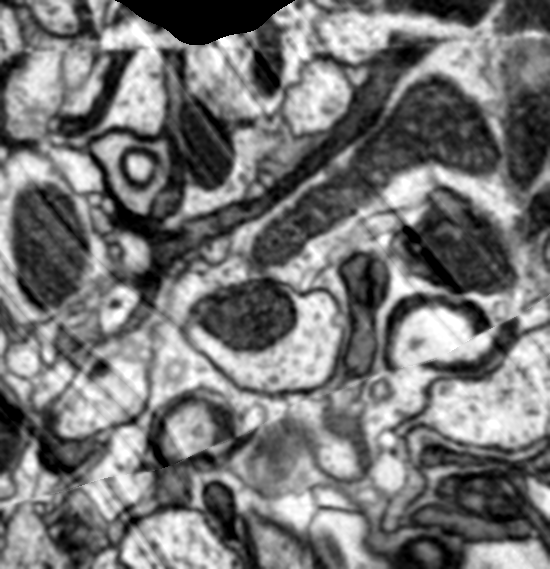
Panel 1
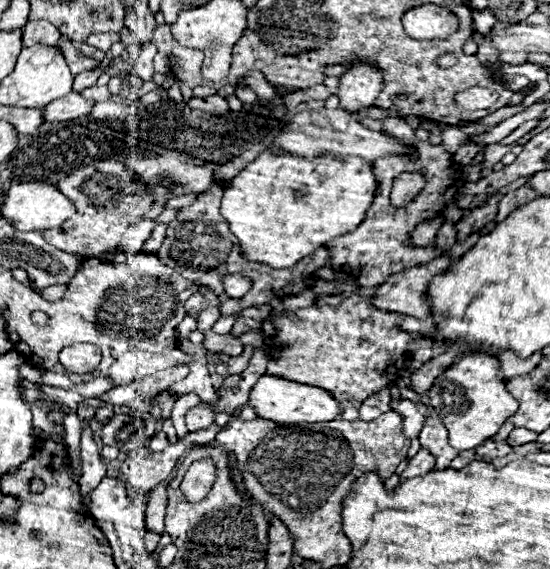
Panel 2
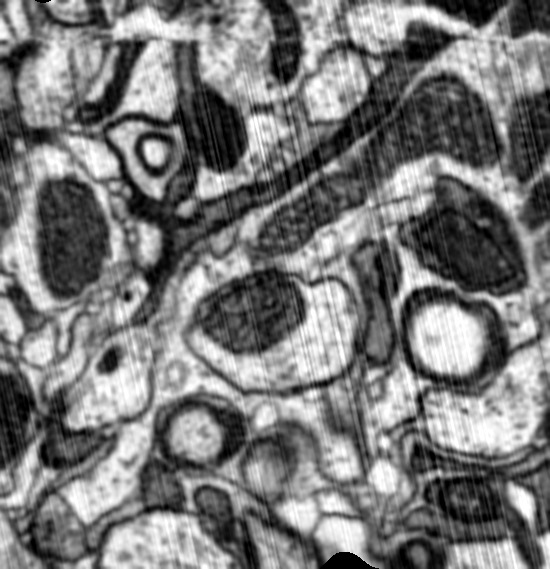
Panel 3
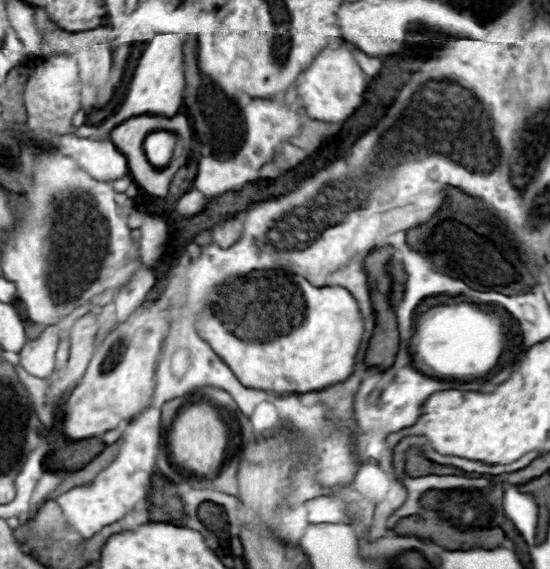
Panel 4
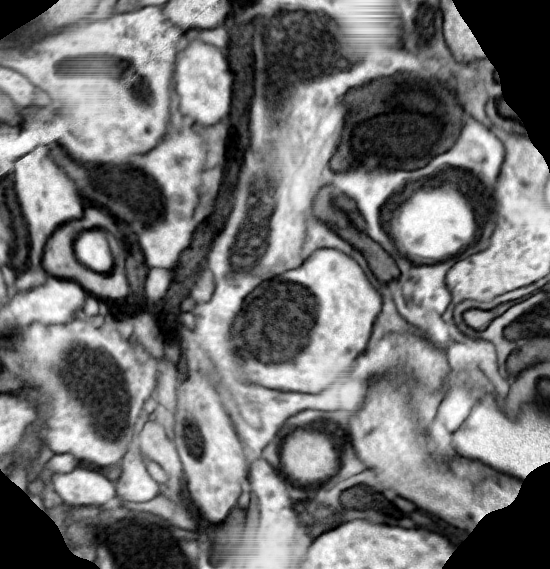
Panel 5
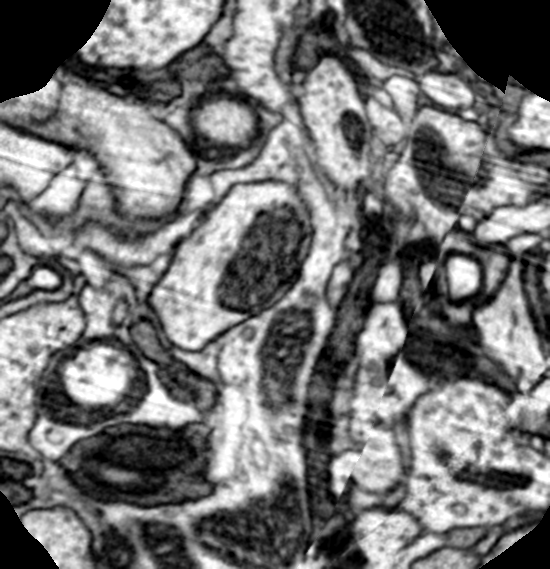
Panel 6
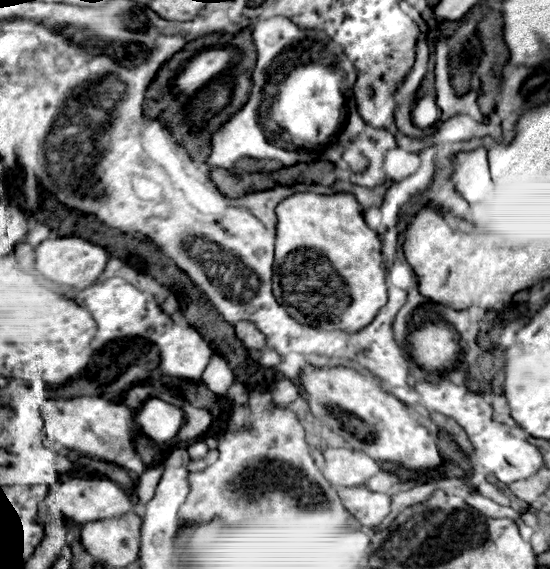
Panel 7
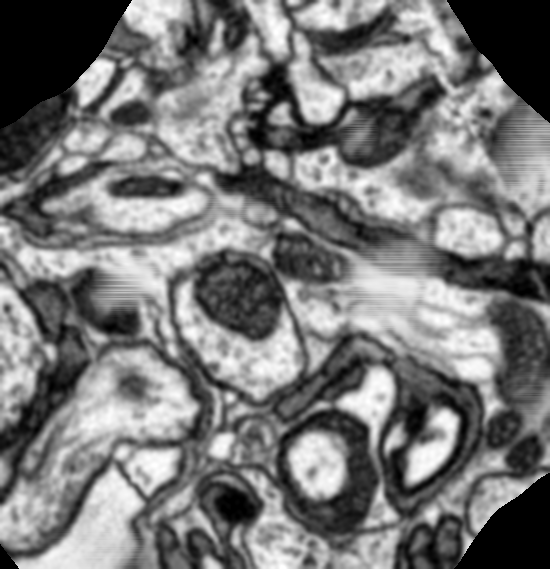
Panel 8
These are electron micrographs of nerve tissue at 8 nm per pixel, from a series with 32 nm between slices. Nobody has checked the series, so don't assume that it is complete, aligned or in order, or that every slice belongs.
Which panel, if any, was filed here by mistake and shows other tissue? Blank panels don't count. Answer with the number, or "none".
2

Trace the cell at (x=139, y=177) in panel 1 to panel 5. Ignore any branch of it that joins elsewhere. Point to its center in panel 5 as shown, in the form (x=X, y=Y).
(x=92, y=249)

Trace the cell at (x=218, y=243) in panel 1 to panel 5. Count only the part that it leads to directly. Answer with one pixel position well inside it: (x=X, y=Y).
(x=204, y=288)

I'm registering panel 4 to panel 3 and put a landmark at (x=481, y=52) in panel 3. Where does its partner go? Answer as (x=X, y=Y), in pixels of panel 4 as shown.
(x=486, y=54)

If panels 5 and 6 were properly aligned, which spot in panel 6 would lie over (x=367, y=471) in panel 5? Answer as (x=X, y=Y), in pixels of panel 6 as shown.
(x=158, y=118)

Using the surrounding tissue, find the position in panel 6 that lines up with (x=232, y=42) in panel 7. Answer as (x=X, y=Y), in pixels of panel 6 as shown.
(x=74, y=468)

